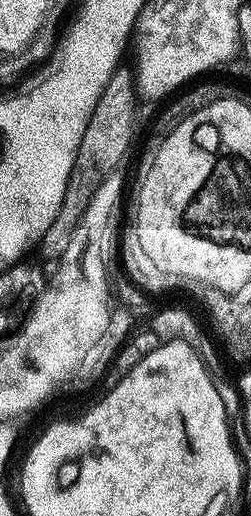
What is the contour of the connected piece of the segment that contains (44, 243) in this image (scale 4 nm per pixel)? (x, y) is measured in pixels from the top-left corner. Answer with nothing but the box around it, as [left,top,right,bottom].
[37,70,137,260]

